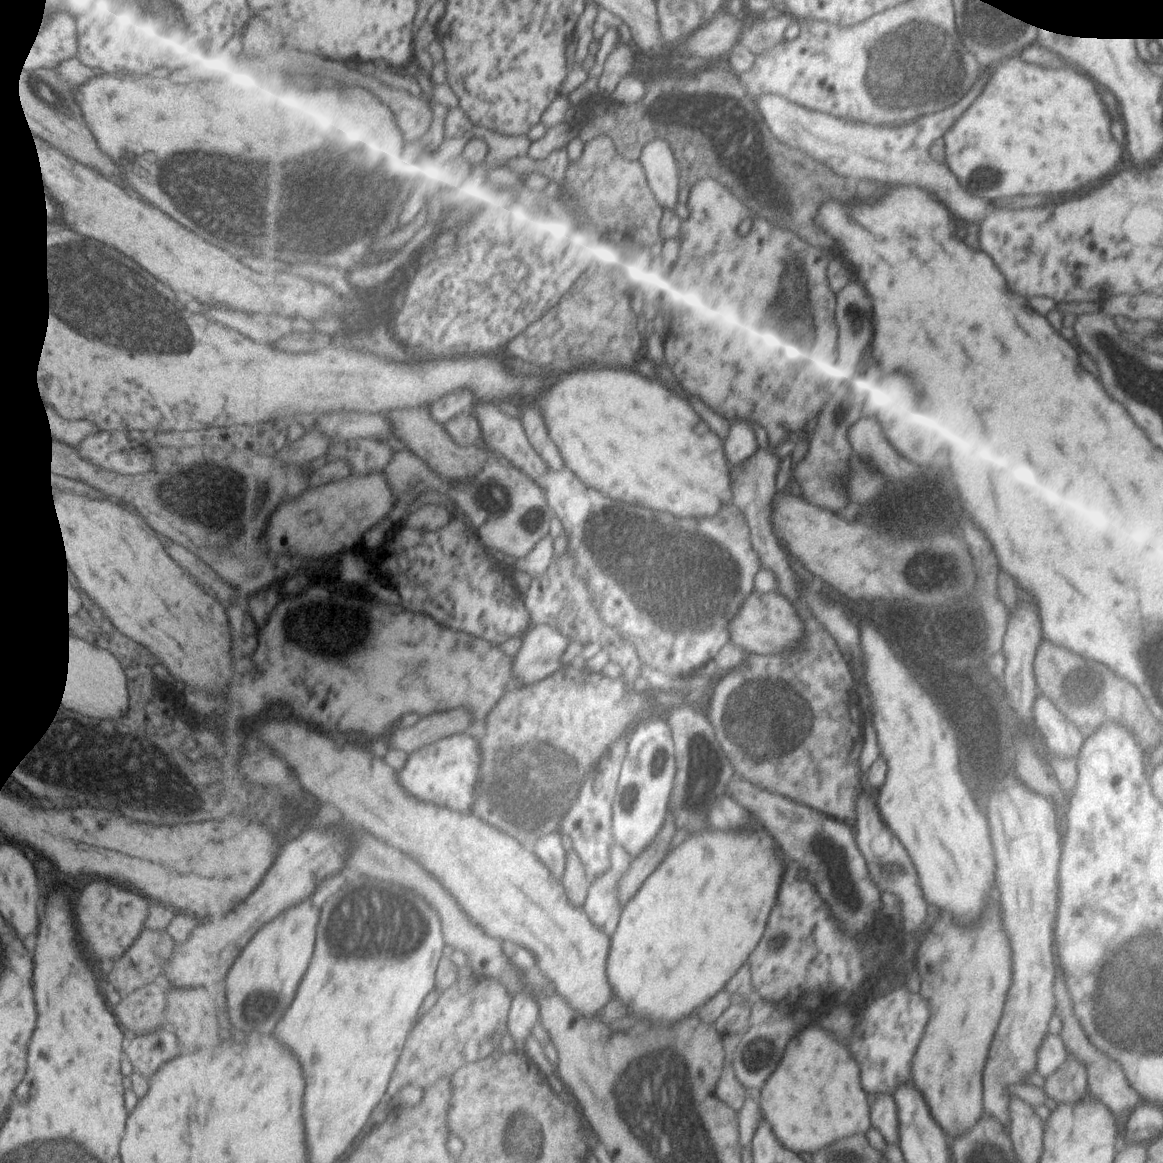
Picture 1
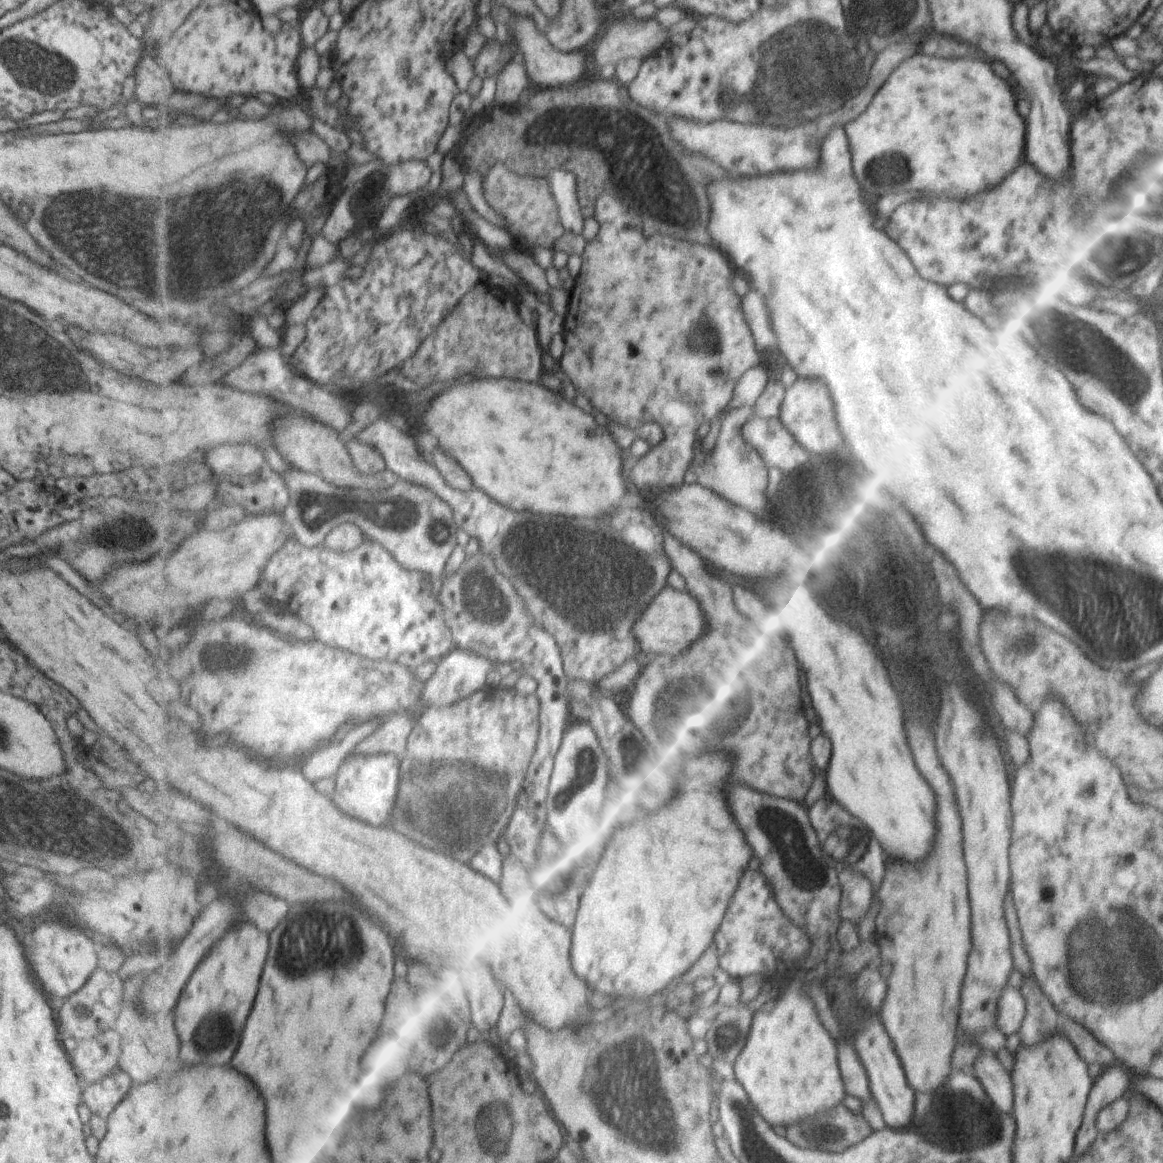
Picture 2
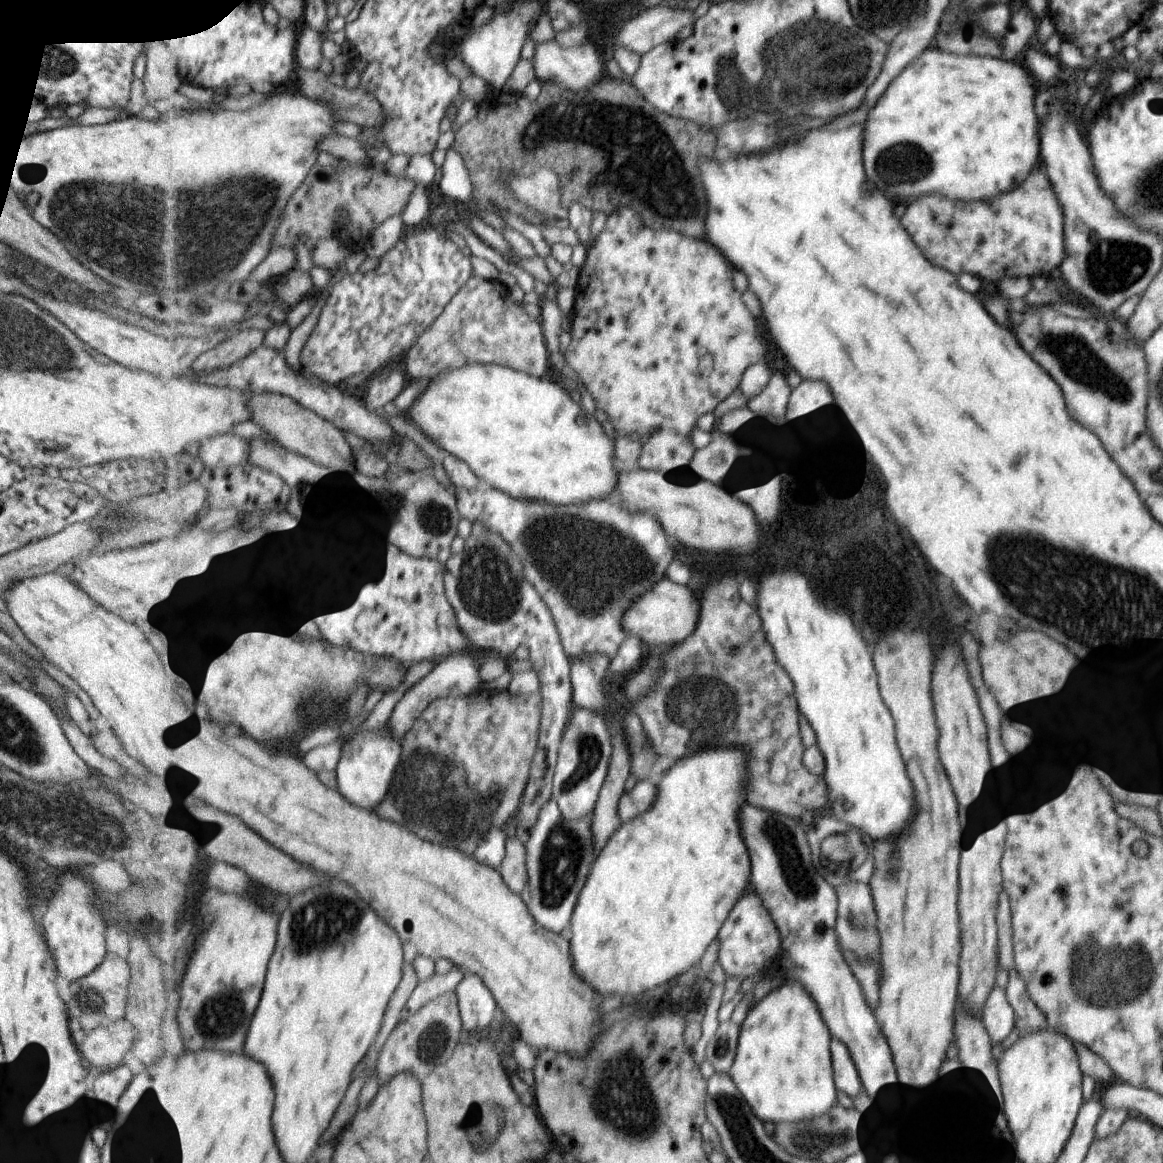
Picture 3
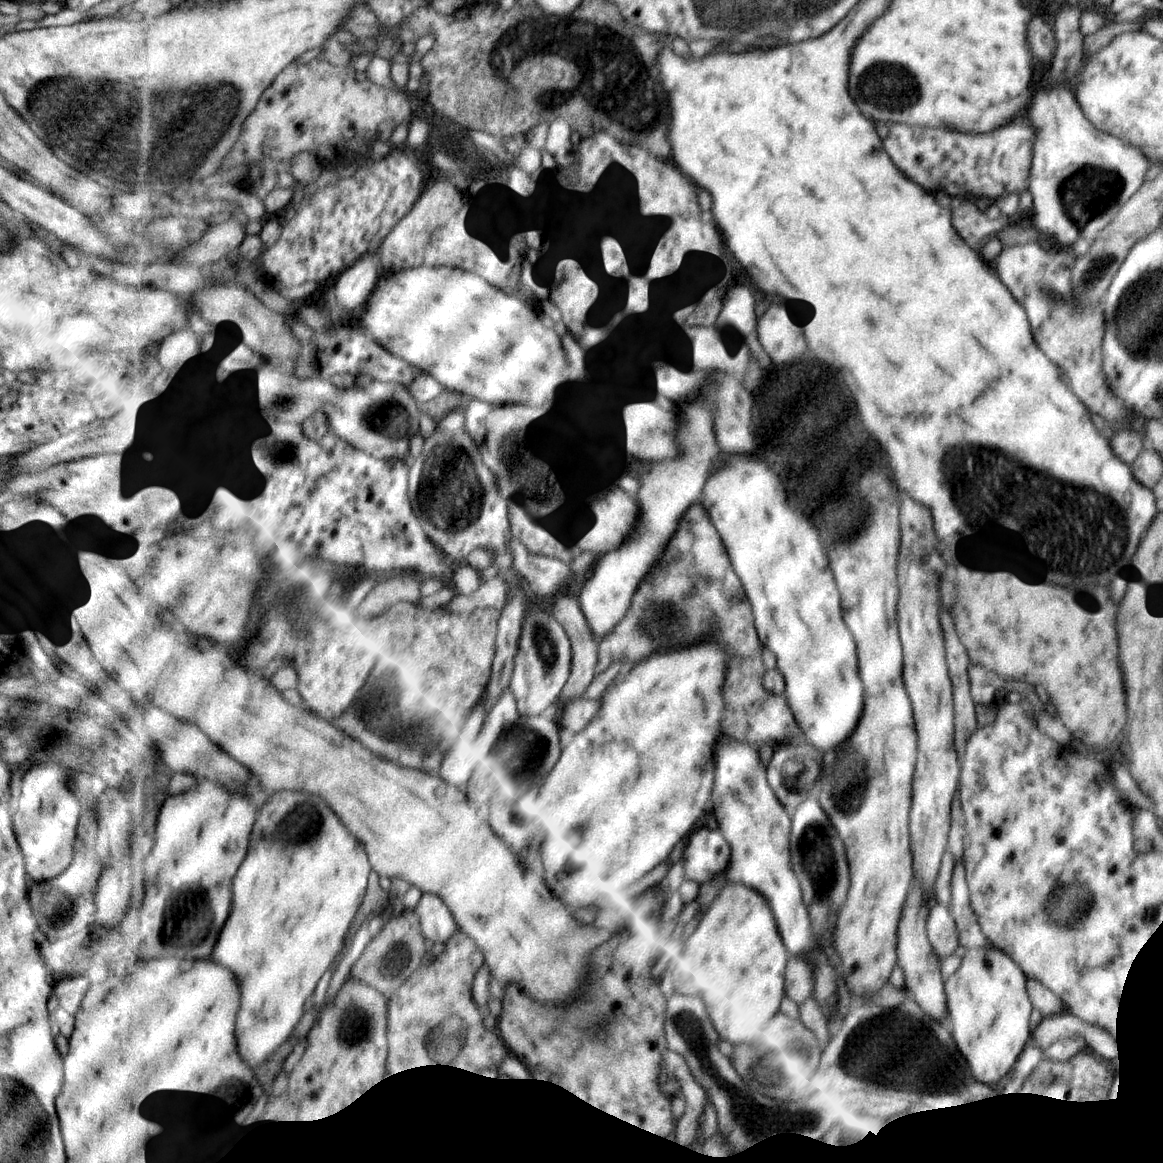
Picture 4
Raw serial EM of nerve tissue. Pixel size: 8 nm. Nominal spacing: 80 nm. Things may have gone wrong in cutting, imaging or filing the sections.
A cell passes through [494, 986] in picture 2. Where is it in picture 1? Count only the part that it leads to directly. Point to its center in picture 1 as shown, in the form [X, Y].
[525, 1012]

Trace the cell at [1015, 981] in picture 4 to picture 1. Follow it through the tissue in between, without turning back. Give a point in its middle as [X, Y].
[1080, 1138]

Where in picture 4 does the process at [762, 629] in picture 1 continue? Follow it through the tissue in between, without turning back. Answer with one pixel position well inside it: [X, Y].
[602, 527]

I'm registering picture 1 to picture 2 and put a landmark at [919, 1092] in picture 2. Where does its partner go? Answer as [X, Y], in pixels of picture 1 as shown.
[946, 1124]

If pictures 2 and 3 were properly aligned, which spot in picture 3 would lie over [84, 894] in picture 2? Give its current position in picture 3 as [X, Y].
[91, 886]

